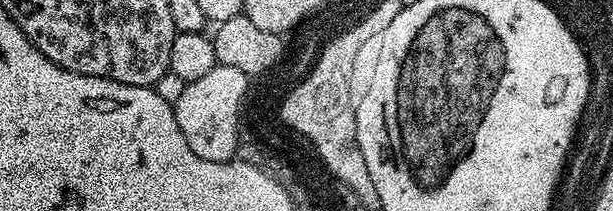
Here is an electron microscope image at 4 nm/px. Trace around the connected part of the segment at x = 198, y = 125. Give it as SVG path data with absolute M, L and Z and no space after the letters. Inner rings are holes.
M215 64L204 78L196 78L196 82L184 86L184 94L174 103L176 122L183 132L184 138L188 138L188 146L192 146L192 154L199 156L201 160L208 162L220 162L221 164L235 159L234 127L235 112L238 108L238 98L242 95L242 75L234 69Z

